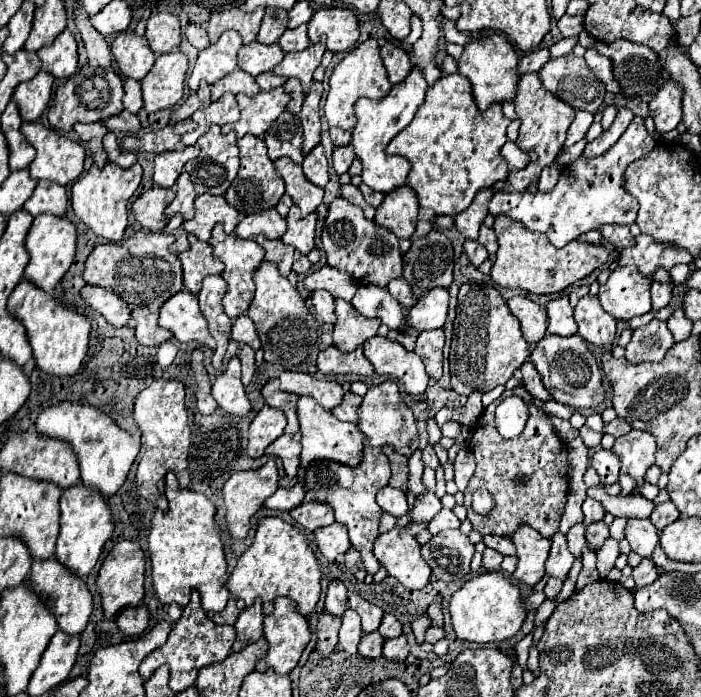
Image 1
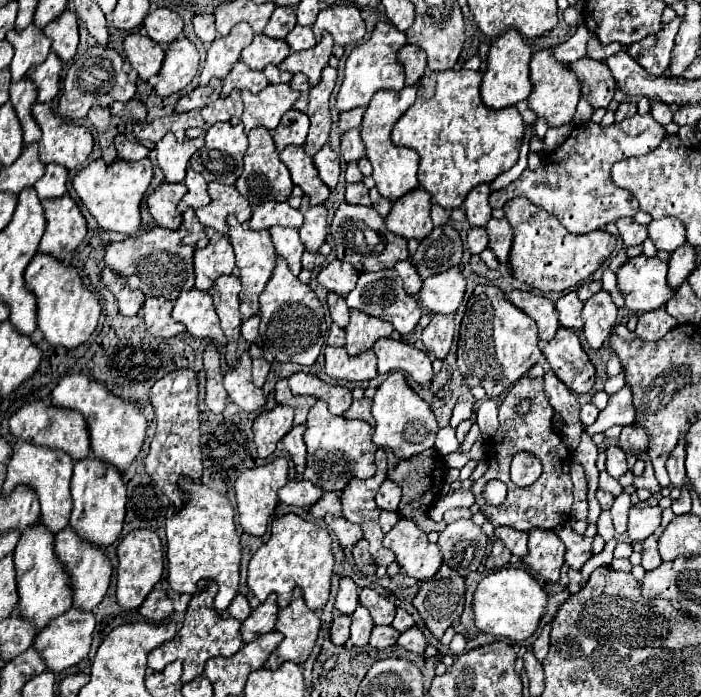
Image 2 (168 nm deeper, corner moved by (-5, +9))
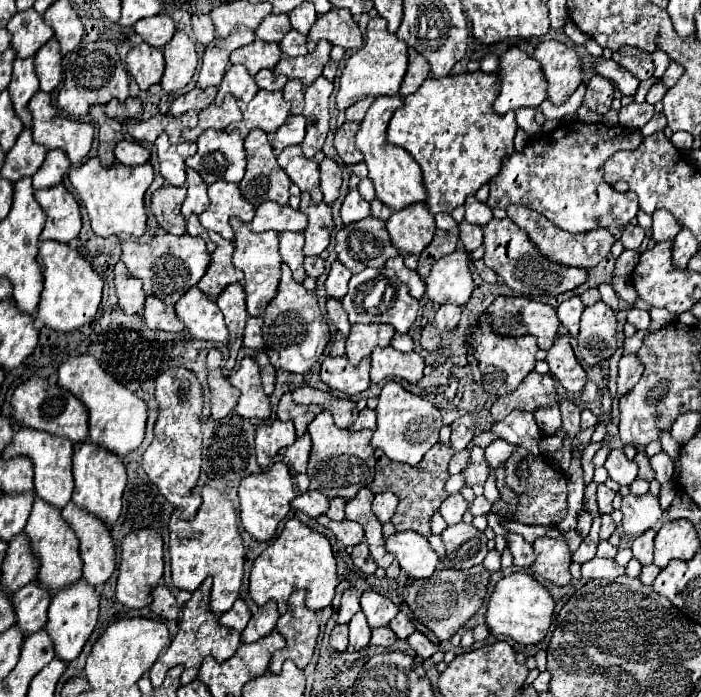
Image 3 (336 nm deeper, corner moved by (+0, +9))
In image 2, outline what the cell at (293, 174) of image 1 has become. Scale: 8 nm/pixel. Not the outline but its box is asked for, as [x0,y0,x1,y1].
[279,146,331,204]

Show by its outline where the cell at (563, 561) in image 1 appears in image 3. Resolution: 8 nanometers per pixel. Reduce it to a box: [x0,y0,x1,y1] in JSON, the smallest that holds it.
[572,518,600,562]

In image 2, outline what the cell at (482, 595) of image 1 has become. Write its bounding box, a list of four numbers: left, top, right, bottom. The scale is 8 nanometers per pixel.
[471,566,547,642]

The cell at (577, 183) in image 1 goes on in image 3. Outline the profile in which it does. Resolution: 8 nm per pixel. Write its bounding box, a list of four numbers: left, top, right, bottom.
[488,120,642,234]

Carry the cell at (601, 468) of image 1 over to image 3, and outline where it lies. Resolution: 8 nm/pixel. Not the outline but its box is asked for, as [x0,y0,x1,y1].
[606,448,638,486]

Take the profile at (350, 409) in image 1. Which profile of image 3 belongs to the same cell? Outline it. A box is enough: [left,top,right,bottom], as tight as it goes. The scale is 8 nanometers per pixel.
[352,408,376,430]

